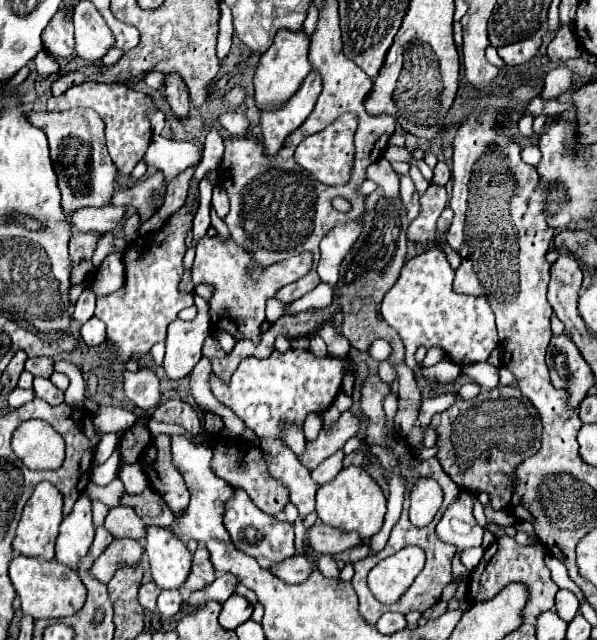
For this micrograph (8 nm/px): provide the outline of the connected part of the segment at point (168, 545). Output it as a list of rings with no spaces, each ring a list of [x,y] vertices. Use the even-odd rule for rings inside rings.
[[[147,526],[145,554],[149,556],[153,582],[161,590],[179,590],[191,572],[191,552],[167,528]]]

